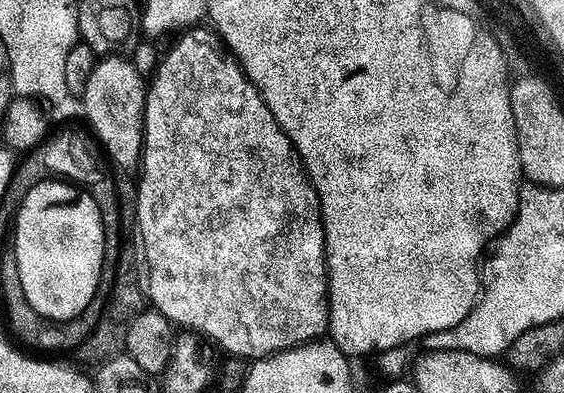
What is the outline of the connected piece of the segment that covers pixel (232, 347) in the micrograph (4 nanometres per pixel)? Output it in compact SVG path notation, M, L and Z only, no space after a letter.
M200 24L188 28L159 59L144 95L144 153L142 169L138 174L139 221L138 229L145 245L146 262L149 264L150 284L147 297L151 305L177 326L197 330L213 338L229 355L245 360L267 358L279 350L302 346L319 339L328 328L328 263L324 256L324 225L320 219L320 201L312 181L300 162L292 141L274 120L274 112L266 108L266 100L244 75L236 57L224 44L215 29Z

